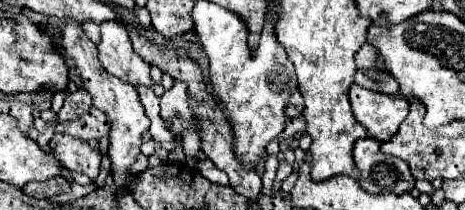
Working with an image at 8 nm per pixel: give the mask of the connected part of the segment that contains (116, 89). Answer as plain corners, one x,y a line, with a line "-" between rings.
66,21
64,29
62,29
62,47
66,49
68,57
74,59
78,73
84,79
84,87
92,99
94,99
94,107
98,107
100,111
104,111
108,115
108,119
112,121
112,129
110,129
110,147
108,147
108,155
112,161
112,175
116,185
122,189
126,189
130,173
128,167
136,161
136,155
140,153
140,137
142,133
148,129
150,119
144,113
144,107
140,103
140,97
136,93
136,89
124,81
120,81
118,77
112,77
110,73
106,73
106,69
102,69
102,63
98,59
98,51
96,45
84,35
80,25
74,25
74,21

